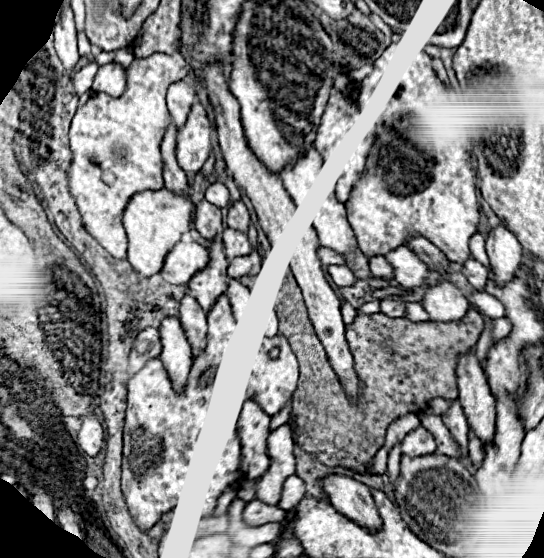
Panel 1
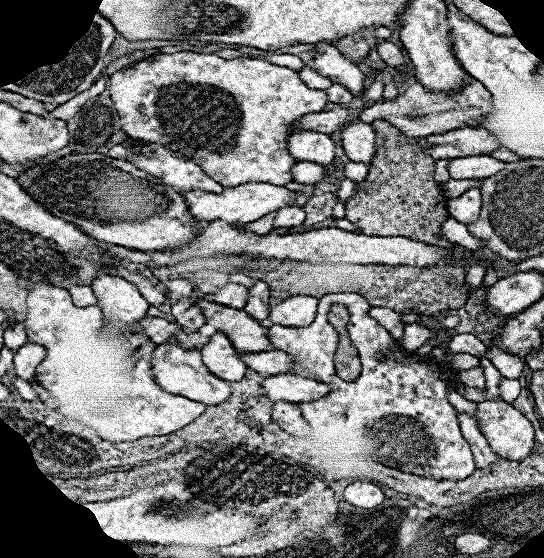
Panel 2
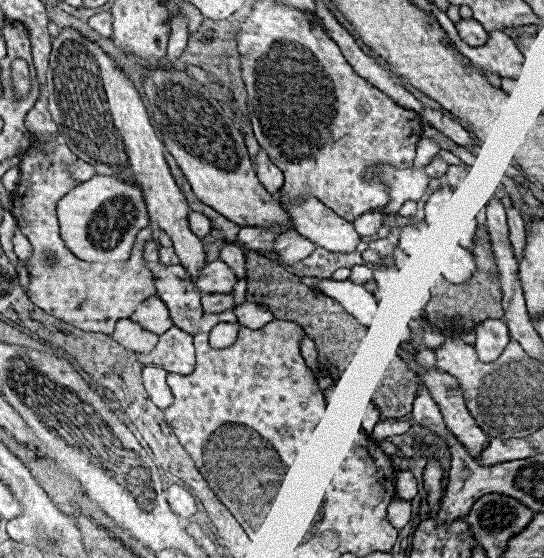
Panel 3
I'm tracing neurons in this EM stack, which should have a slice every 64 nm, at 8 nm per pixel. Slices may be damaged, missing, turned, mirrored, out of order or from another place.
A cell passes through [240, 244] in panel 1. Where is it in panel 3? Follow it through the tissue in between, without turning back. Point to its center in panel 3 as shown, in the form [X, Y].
[215, 279]

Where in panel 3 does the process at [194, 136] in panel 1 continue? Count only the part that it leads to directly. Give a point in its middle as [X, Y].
[99, 220]

